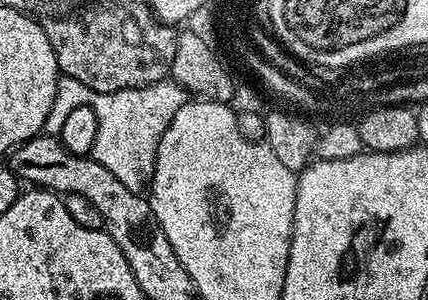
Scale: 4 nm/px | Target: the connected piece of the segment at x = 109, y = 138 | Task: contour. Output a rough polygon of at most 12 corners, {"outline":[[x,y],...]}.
{"outline":[[170,77],[116,93],[56,85],[45,134],[96,113],[92,158],[127,189],[154,180],[160,141],[187,90]]}

